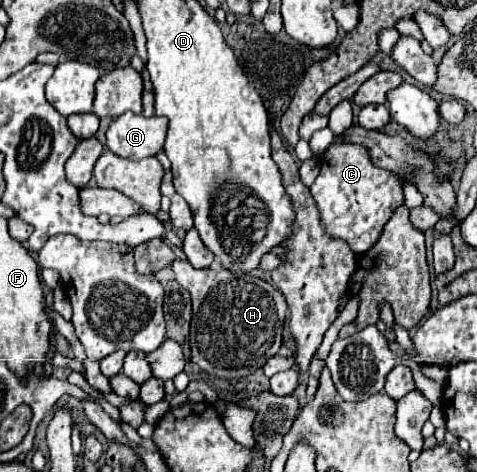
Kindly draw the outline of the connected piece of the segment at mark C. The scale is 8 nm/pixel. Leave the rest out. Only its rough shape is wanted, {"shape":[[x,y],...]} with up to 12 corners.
{"shape":[[330,145],[310,187],[328,233],[364,253],[404,201],[362,145]]}

